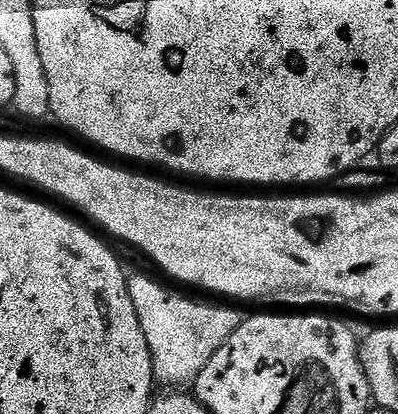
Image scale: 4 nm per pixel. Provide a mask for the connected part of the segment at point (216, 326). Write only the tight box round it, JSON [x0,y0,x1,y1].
[127,274,241,389]

